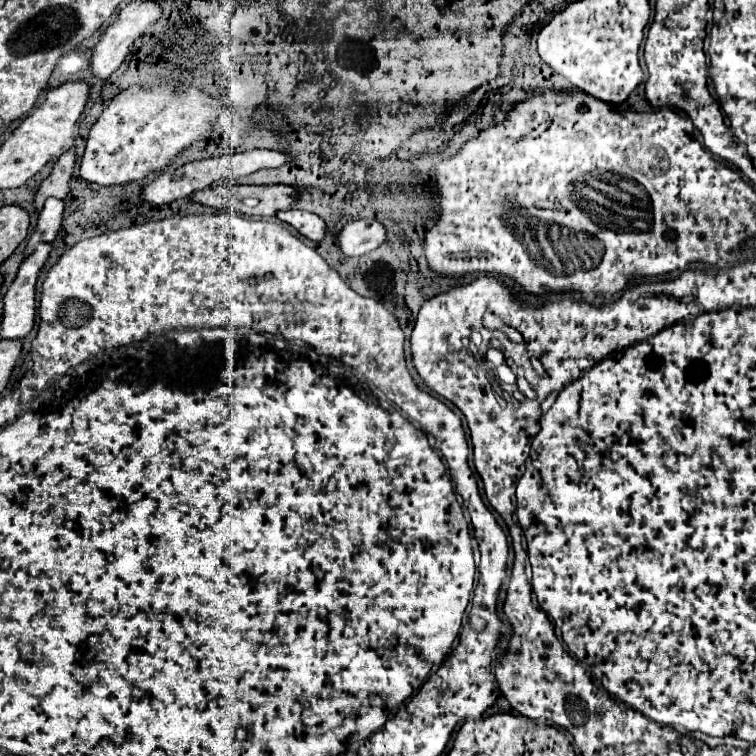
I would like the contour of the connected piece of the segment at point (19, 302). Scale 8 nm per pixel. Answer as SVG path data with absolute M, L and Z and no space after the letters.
M39 242L37 250L23 260L15 282L3 298L5 320L1 326L1 338L23 338L31 332L35 324L35 284L51 250L53 244Z

